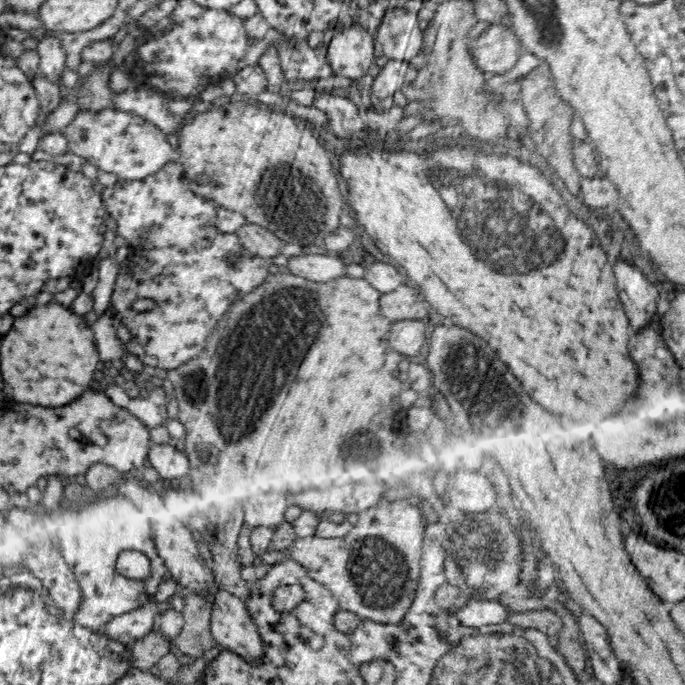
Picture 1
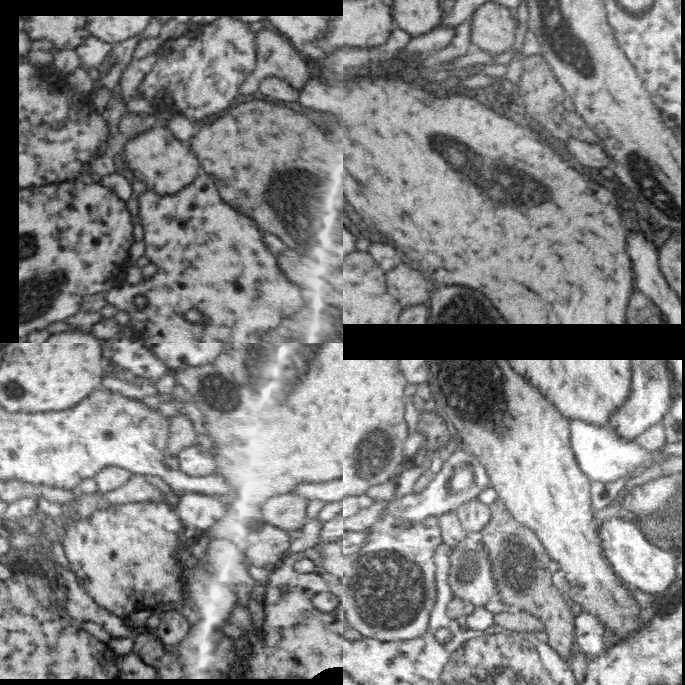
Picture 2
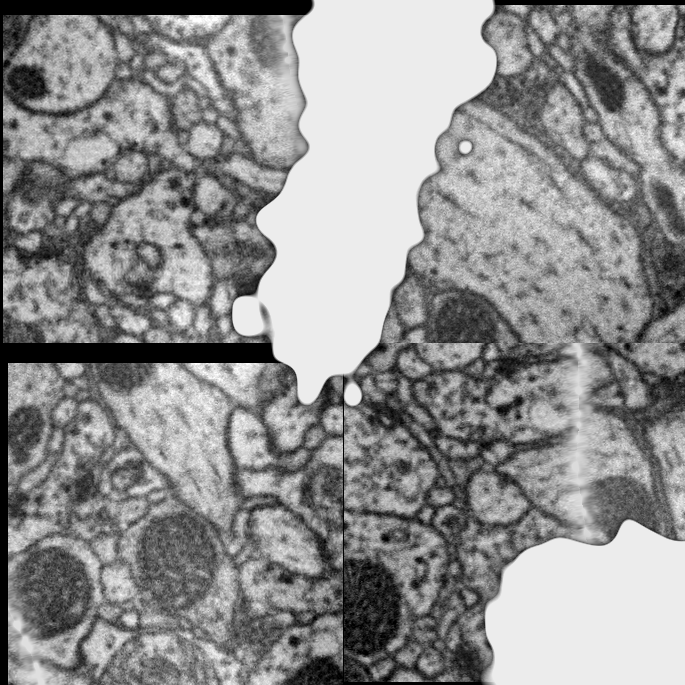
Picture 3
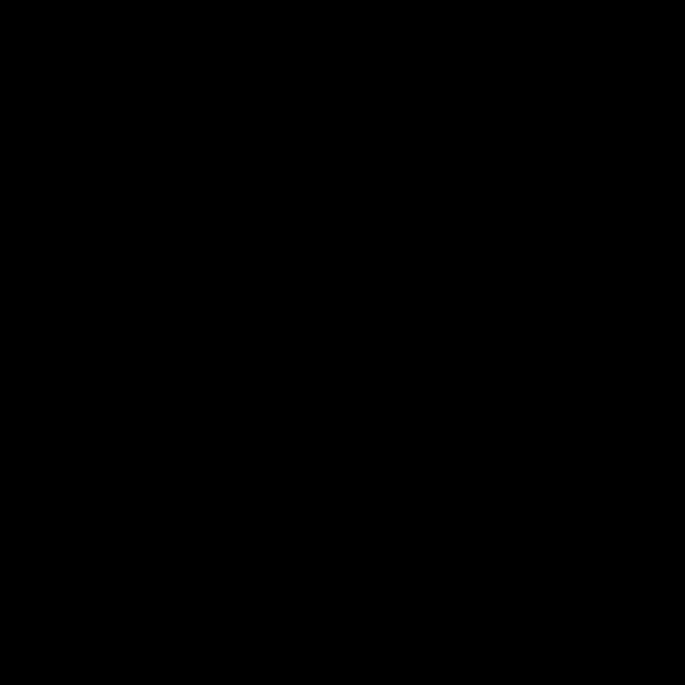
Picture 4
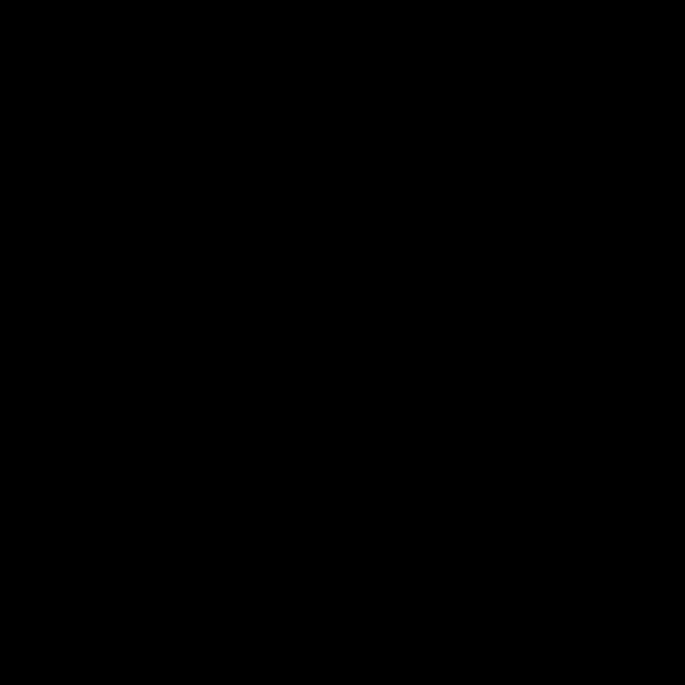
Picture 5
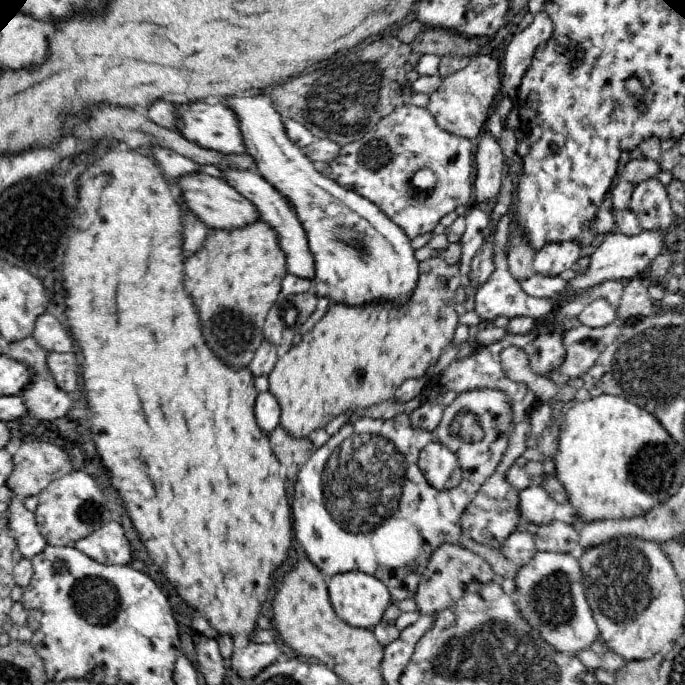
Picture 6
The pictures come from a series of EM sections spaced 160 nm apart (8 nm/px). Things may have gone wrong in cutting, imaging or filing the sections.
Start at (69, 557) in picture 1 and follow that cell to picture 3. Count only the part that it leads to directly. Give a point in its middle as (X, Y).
(160, 214)

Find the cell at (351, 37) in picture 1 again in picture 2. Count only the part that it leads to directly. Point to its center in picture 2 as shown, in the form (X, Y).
(363, 22)

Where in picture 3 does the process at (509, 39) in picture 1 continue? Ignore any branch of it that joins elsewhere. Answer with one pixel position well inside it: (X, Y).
(505, 53)

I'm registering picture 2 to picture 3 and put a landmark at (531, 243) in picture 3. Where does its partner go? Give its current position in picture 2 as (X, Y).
(517, 213)

